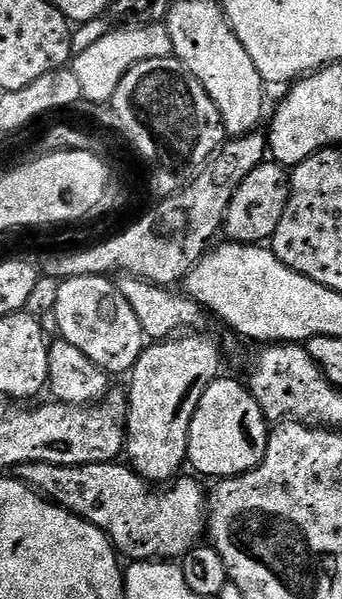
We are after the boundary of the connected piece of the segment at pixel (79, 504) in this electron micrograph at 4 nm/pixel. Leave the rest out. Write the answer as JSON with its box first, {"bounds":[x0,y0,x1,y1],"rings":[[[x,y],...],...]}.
{"bounds":[16,461,208,563],"rings":[[[29,461],[18,466],[16,470],[17,480],[35,489],[47,501],[53,501],[55,505],[64,507],[69,513],[75,513],[77,517],[83,517],[88,523],[104,531],[107,539],[114,544],[115,550],[125,560],[127,557],[127,562],[130,563],[155,559],[181,559],[185,553],[203,540],[208,493],[205,488],[202,490],[203,482],[197,476],[186,476],[179,476],[169,487],[154,488],[126,463],[57,465],[43,461]]]}

